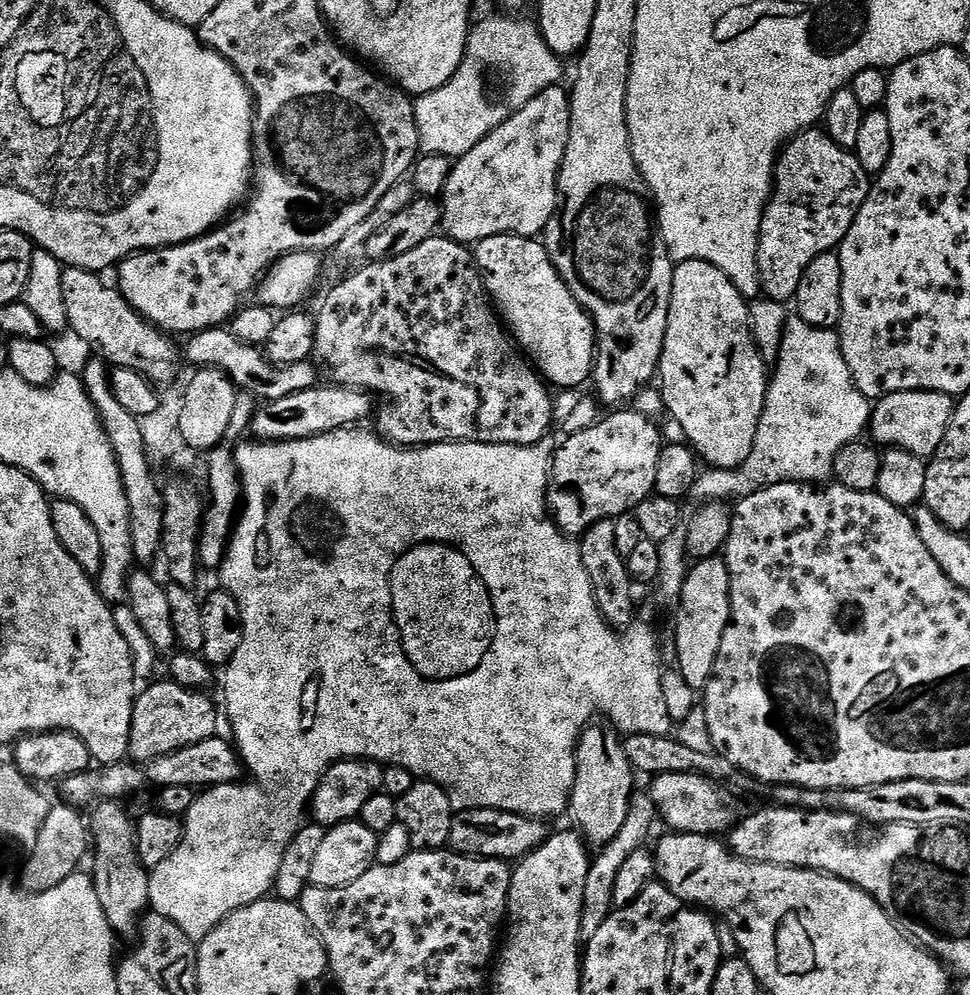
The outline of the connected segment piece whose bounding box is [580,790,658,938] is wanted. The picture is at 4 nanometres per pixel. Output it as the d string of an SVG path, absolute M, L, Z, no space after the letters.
M633 791L630 798L630 814L626 814L626 822L622 825L622 830L608 844L599 849L591 857L589 873L586 874L585 889L580 892L580 934L587 938L592 936L606 922L606 918L614 910L612 899L614 898L614 881L618 878L618 870L626 863L626 858L634 854L639 848L645 847L648 835L652 832L652 827L658 824L658 813L651 795L647 791Z

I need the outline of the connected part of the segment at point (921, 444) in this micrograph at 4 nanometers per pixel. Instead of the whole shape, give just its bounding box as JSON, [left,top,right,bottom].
[870,392,953,458]

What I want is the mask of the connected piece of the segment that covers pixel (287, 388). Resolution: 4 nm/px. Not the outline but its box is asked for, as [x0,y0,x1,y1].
[182,327,317,402]

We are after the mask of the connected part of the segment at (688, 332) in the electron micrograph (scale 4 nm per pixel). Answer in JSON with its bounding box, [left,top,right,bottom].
[658,261,770,468]

